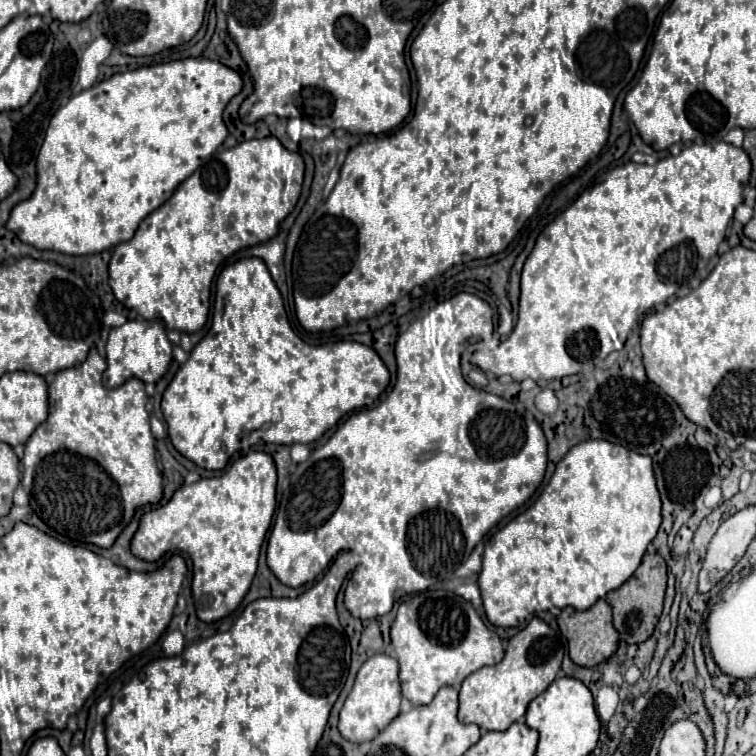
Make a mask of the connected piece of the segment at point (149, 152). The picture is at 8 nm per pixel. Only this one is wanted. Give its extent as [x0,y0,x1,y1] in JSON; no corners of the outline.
[7,57,243,255]

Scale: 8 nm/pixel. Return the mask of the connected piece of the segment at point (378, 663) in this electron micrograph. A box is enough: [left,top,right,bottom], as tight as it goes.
[339,653,401,743]

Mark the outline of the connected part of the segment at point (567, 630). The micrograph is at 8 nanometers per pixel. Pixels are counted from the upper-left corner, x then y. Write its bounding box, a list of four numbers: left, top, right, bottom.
[557,599,617,667]

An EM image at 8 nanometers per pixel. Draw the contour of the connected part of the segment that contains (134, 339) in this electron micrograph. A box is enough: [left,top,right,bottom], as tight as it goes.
[103,319,171,389]

